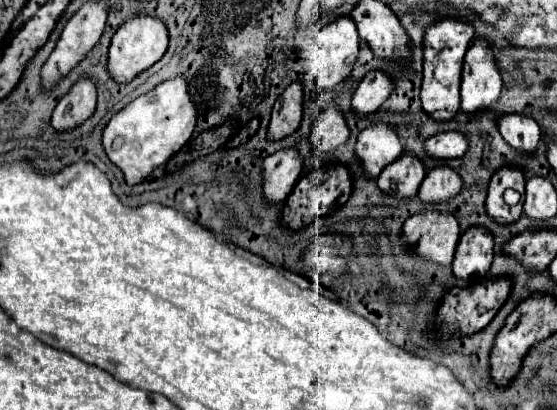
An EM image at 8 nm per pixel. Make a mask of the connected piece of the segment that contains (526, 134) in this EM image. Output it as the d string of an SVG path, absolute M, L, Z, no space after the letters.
M503 114L497 118L497 128L513 148L523 152L535 152L541 140L541 128L531 116Z

